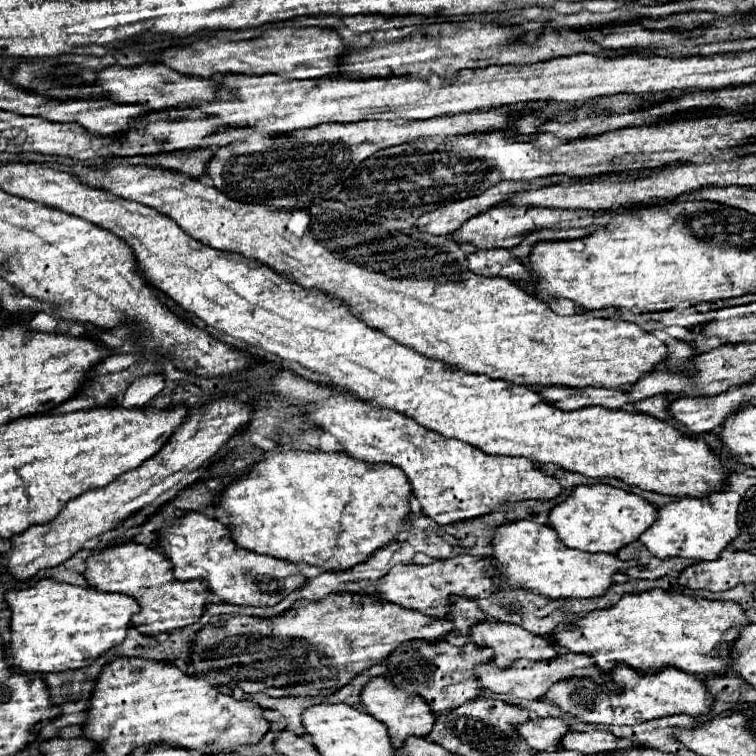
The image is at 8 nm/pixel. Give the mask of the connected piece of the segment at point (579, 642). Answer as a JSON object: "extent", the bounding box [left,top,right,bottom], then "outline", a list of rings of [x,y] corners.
{"extent":[552,589,748,675],"outline":[[[652,589],[646,593],[624,593],[618,605],[610,609],[596,609],[584,617],[574,615],[570,625],[554,629],[552,639],[562,649],[594,657],[602,671],[624,663],[636,671],[676,667],[692,675],[718,675],[730,667],[730,645],[746,623],[748,619],[738,603]]]}

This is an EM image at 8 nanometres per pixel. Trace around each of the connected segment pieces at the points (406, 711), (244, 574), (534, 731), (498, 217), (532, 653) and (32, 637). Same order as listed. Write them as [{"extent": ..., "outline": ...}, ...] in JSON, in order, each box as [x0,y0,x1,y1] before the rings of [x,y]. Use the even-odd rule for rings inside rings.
[{"extent":[360,677,434,749],"outline":[[[372,677],[362,693],[360,693],[360,705],[366,713],[370,713],[372,717],[376,717],[380,723],[384,723],[388,727],[388,735],[392,745],[398,749],[400,745],[404,745],[404,739],[408,735],[416,735],[416,737],[424,737],[430,733],[432,725],[434,725],[434,713],[430,711],[430,707],[426,705],[426,701],[418,695],[410,695],[404,693],[400,689],[396,689],[390,681],[386,681],[384,677]]]},{"extent":[152,511,306,605],"outline":[[[188,511],[186,515],[176,519],[174,525],[162,527],[158,533],[158,543],[154,543],[152,547],[164,551],[166,559],[172,563],[172,573],[176,579],[202,579],[206,581],[208,589],[226,603],[274,605],[306,581],[306,577],[298,573],[294,563],[240,549],[232,543],[226,525],[196,511]]]},{"extent":[514,717,568,751],"outline":[[[532,717],[522,725],[514,725],[514,733],[536,751],[554,751],[558,739],[568,733],[568,727],[562,719]]]},{"extent":[450,205,594,249],"outline":[[[496,205],[490,209],[490,213],[480,213],[478,217],[470,217],[466,225],[462,225],[458,231],[450,235],[452,241],[458,245],[470,243],[478,249],[490,249],[490,247],[506,247],[512,249],[514,245],[520,243],[522,235],[538,229],[538,227],[586,227],[592,223],[594,211],[558,211],[558,209],[546,209],[546,207],[506,207],[506,205]]]},{"extent":[470,621,558,669],"outline":[[[480,621],[470,627],[470,639],[472,643],[480,647],[490,647],[494,651],[492,661],[504,669],[516,659],[530,659],[530,661],[542,661],[542,659],[554,659],[558,653],[546,637],[538,637],[522,629],[514,623],[502,623],[502,621]]]},{"extent":[4,577,138,673],"outline":[[[48,577],[38,579],[38,583],[28,589],[8,589],[4,593],[4,603],[12,613],[10,615],[12,667],[26,673],[50,673],[50,671],[80,669],[90,665],[106,649],[112,649],[124,641],[126,629],[130,625],[130,615],[138,611],[138,603],[128,595],[102,593],[92,587],[60,583]]]}]

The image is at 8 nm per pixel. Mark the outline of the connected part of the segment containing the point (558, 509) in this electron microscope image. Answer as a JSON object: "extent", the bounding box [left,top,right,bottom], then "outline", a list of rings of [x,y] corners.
{"extent":[548,483,656,553],"outline":[[[608,483],[578,485],[574,491],[548,513],[548,525],[558,537],[572,549],[590,553],[616,553],[626,543],[632,543],[644,533],[656,519],[656,507],[646,499],[612,487]]]}

